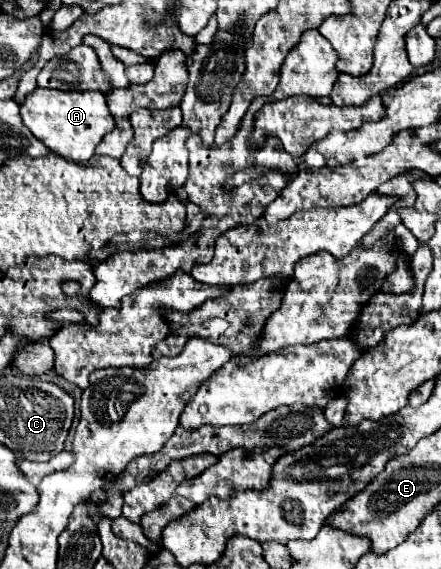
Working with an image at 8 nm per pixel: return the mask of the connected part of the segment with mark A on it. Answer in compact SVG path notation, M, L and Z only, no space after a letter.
M37 87L25 95L25 101L21 103L21 119L51 151L79 161L89 161L103 135L115 127L101 91L55 91Z

